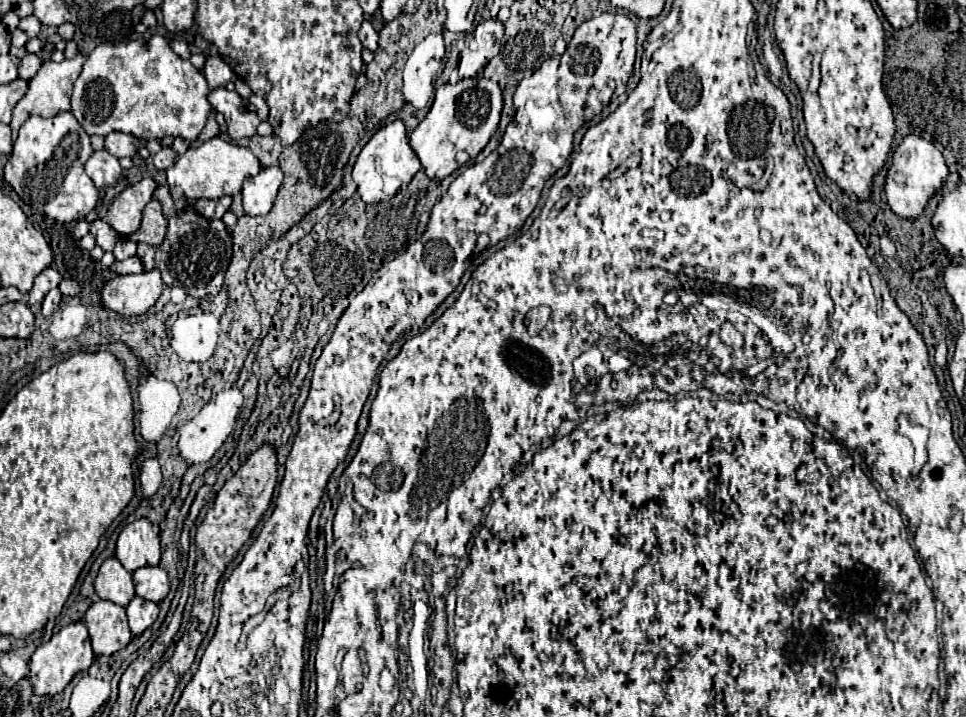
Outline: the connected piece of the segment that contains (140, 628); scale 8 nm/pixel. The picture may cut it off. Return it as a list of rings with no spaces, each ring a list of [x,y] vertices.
[[[134,597],[130,605],[126,607],[130,629],[134,635],[142,635],[158,617],[158,605],[152,601],[146,601],[142,597]]]

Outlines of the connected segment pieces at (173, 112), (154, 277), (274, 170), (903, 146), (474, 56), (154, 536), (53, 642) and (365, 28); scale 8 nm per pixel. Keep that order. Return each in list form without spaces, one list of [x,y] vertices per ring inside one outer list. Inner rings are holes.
[[[152,35],[144,41],[130,41],[126,45],[98,45],[84,61],[84,67],[74,81],[72,93],[72,113],[88,135],[108,135],[112,131],[130,133],[136,139],[162,139],[164,135],[182,137],[186,141],[196,141],[200,135],[212,105],[208,103],[210,87],[200,69],[190,61],[178,57],[168,39],[162,35]]]
[[[158,269],[140,275],[118,275],[104,285],[102,303],[120,315],[136,317],[144,315],[158,301],[162,289],[164,283]]]
[[[266,167],[258,175],[248,177],[242,187],[244,213],[250,217],[266,215],[274,205],[282,179],[284,179],[284,173],[278,167]]]
[[[916,135],[904,137],[904,141],[898,145],[898,149],[894,153],[892,167],[888,171],[886,185],[884,185],[890,209],[898,217],[918,219],[922,215],[922,211],[926,209],[928,201],[934,197],[934,193],[944,185],[946,177],[948,177],[948,167],[944,163],[944,157],[930,141],[916,137]]]
[[[500,21],[480,23],[472,35],[466,37],[466,45],[460,51],[460,77],[478,77],[492,57],[500,53],[504,37],[504,25]]]
[[[138,519],[122,529],[116,541],[116,559],[130,573],[146,565],[158,565],[160,537],[148,519]]]
[[[82,621],[78,623],[70,623],[66,627],[62,627],[58,633],[52,635],[52,639],[48,643],[42,643],[32,659],[30,659],[30,669],[32,669],[32,689],[36,695],[44,697],[44,695],[56,695],[62,693],[64,687],[72,681],[72,677],[80,671],[86,671],[94,661],[94,651],[90,645],[90,635],[88,629]]]
[[[364,21],[364,23],[362,23],[362,27],[360,27],[360,31],[358,31],[358,37],[360,37],[360,41],[362,41],[362,45],[364,45],[366,49],[370,49],[370,51],[376,51],[376,49],[378,49],[378,33],[376,33],[376,29],[370,25],[370,21]]]

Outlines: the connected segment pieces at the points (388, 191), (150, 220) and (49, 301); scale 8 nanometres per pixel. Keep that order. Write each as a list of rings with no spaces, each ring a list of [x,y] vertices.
[[[392,121],[384,125],[380,131],[376,131],[374,137],[364,145],[364,149],[356,159],[352,179],[358,185],[358,195],[364,203],[380,203],[380,201],[390,201],[402,187],[406,187],[412,181],[412,177],[418,171],[420,171],[420,161],[408,143],[404,123]]]
[[[150,199],[148,205],[142,209],[142,223],[138,231],[126,235],[126,239],[134,243],[146,243],[158,247],[164,241],[166,229],[168,229],[168,221],[162,215],[162,205],[156,199]]]
[[[52,289],[52,291],[44,297],[44,301],[42,301],[42,315],[44,315],[44,317],[50,317],[50,315],[58,309],[60,299],[62,299],[60,291],[58,291],[58,289]]]

